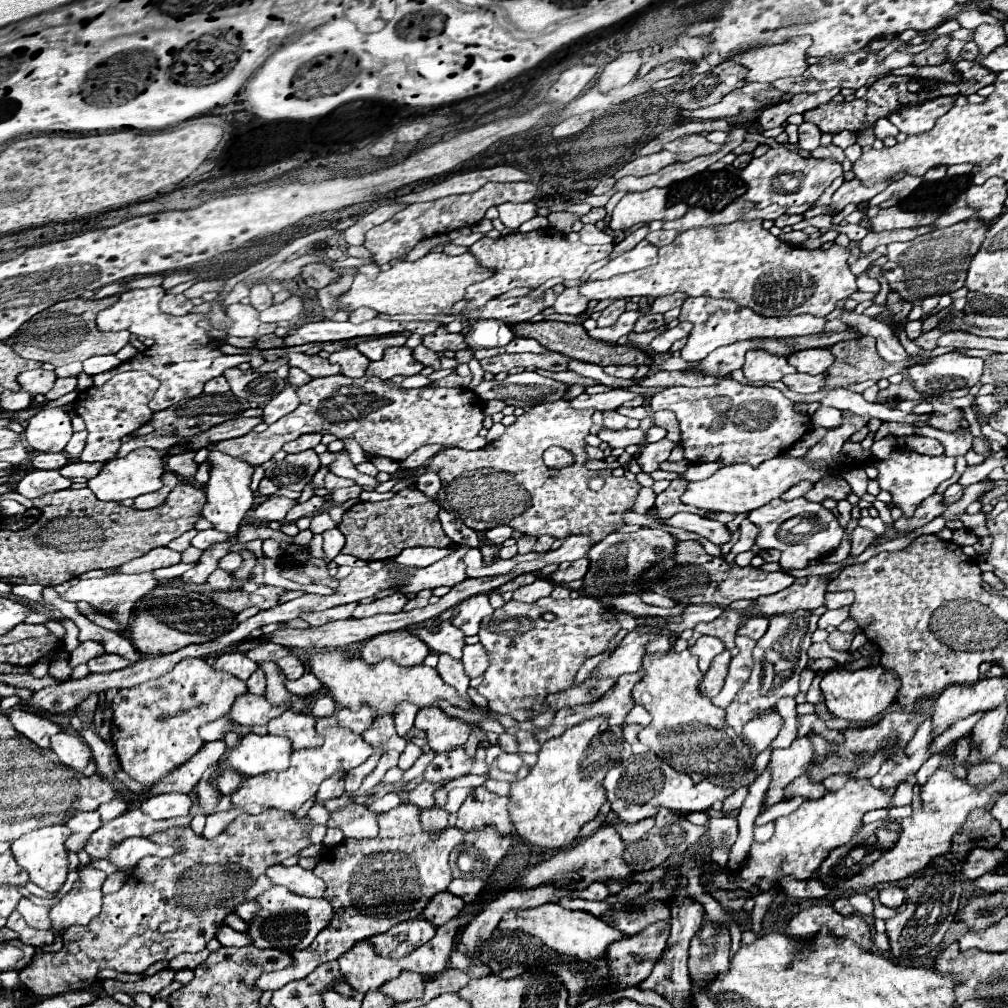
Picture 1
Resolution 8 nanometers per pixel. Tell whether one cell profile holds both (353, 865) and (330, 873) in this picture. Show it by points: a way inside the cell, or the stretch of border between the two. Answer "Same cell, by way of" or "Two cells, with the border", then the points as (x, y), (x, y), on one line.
Same cell, by way of (342, 873)

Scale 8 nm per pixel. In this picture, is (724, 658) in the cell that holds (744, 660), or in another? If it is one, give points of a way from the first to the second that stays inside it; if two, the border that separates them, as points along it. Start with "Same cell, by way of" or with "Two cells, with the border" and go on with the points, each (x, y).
Two cells, with the border (711, 698), (716, 697), (721, 692), (721, 689), (723, 689), (724, 682), (728, 673), (728, 668), (732, 658)

